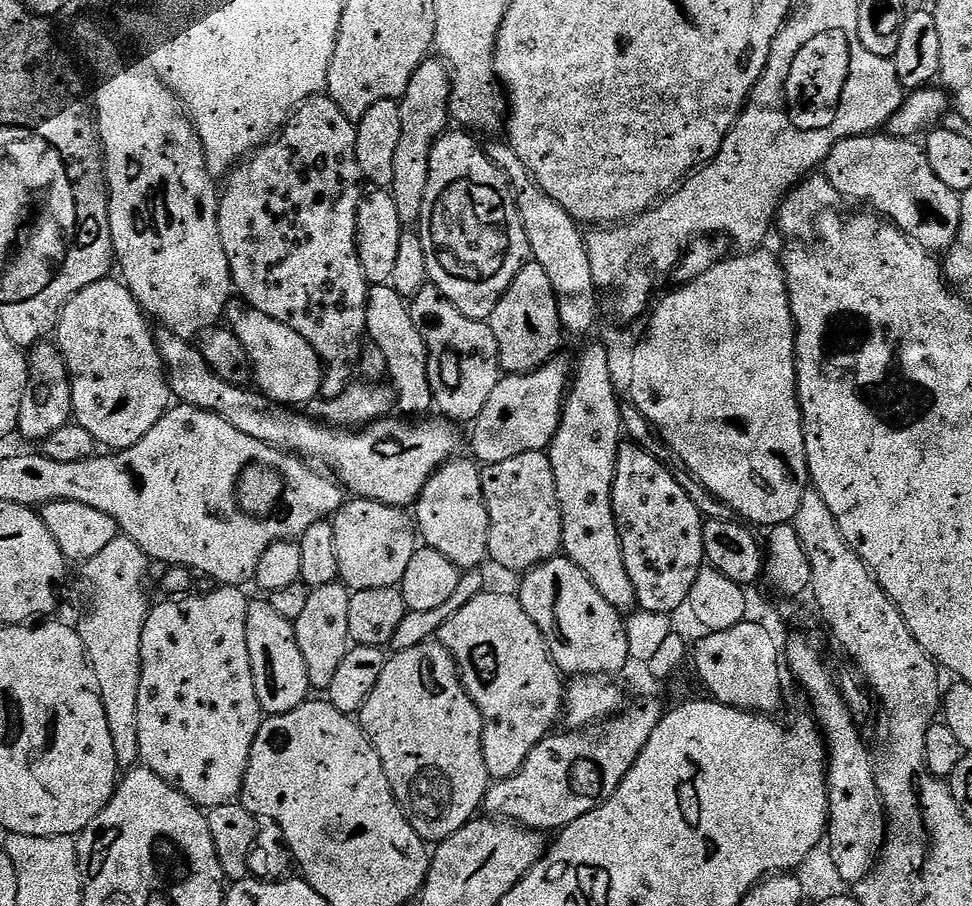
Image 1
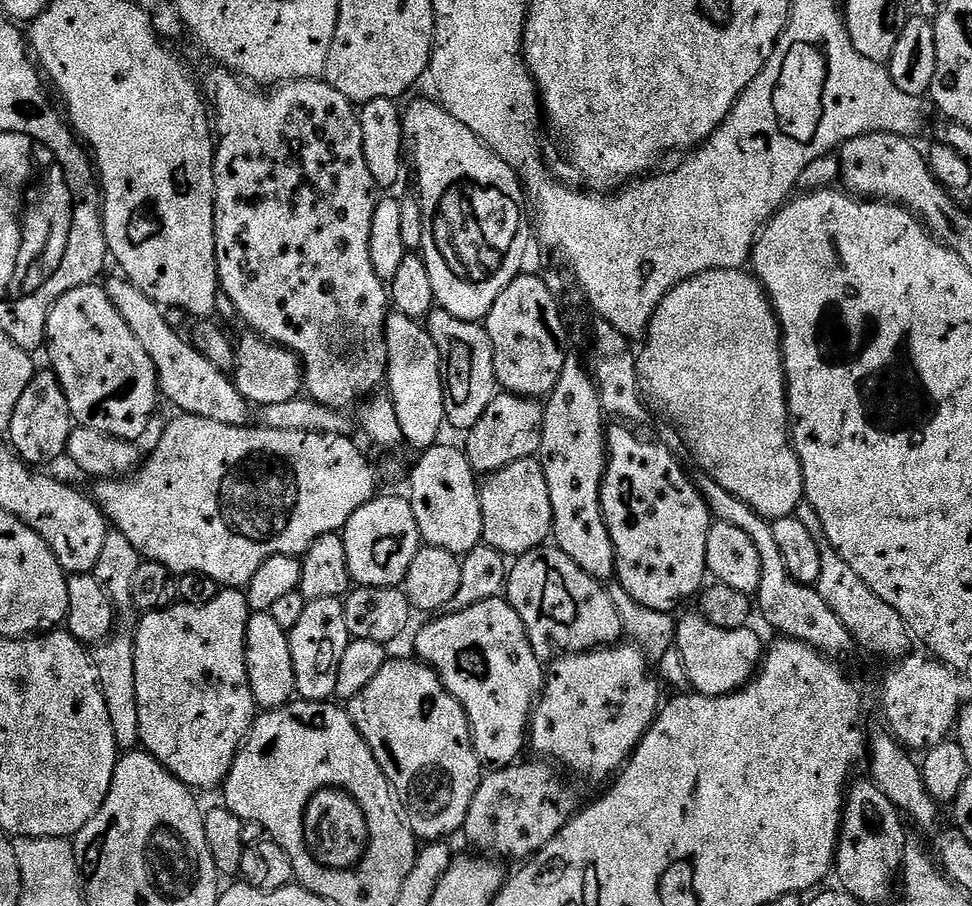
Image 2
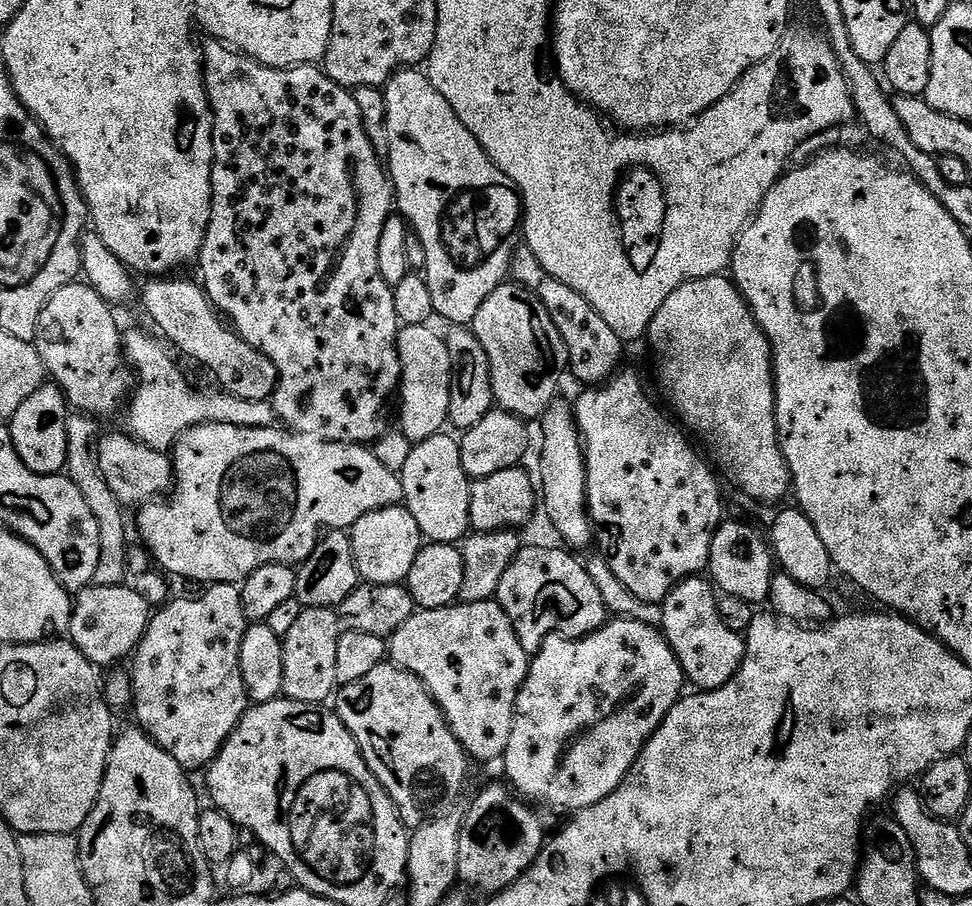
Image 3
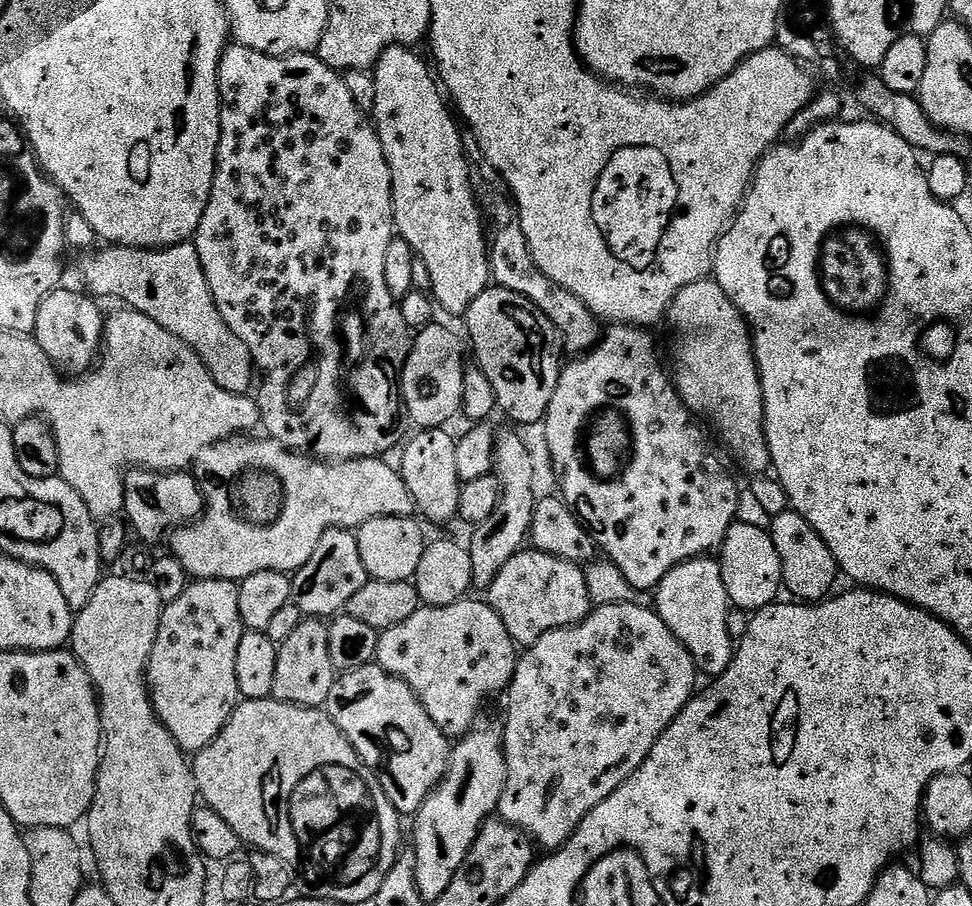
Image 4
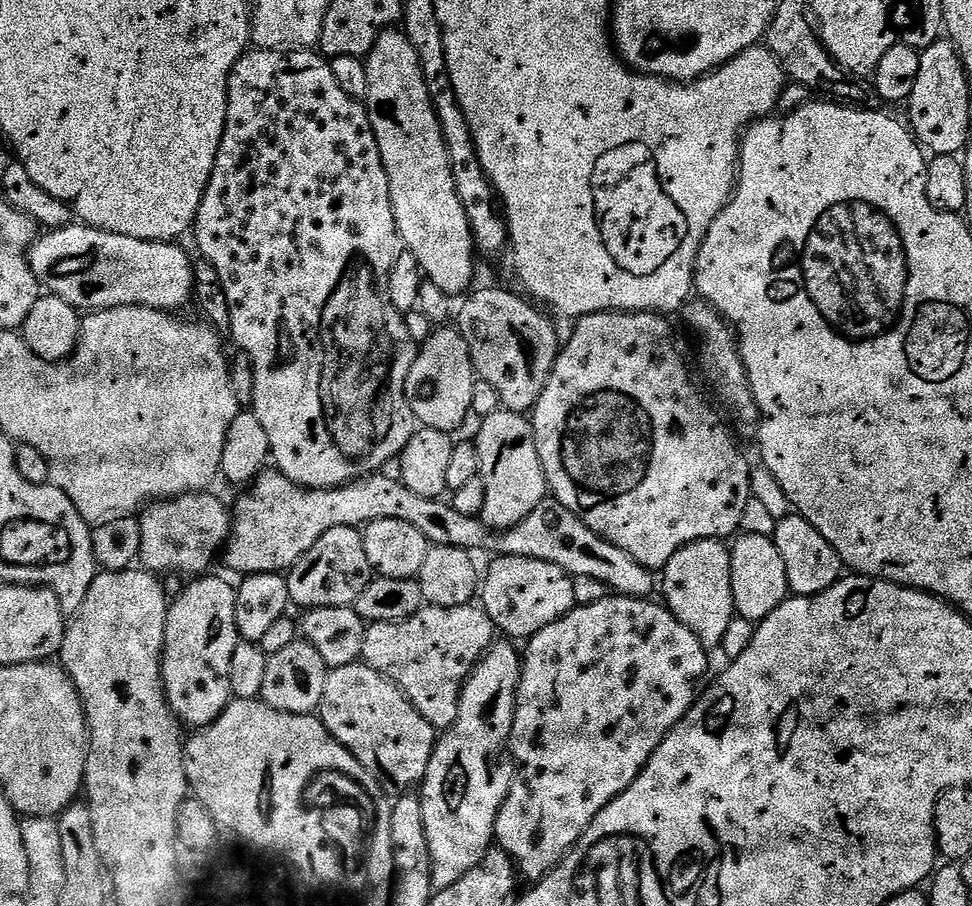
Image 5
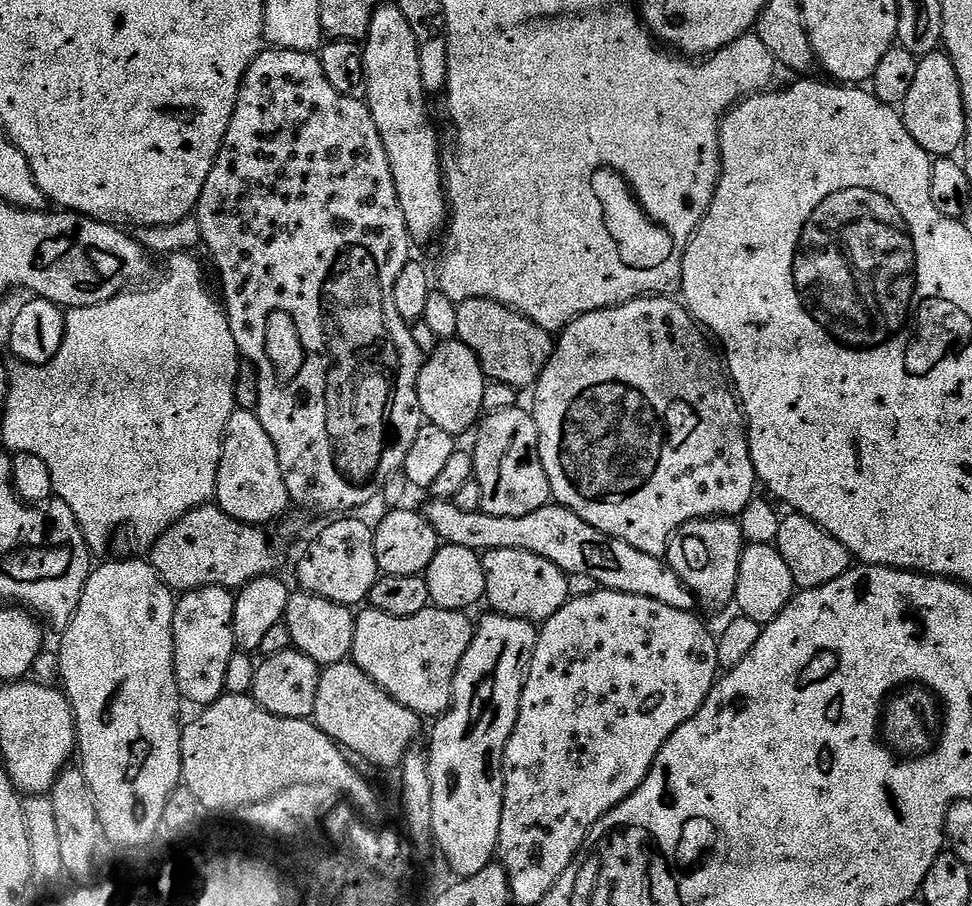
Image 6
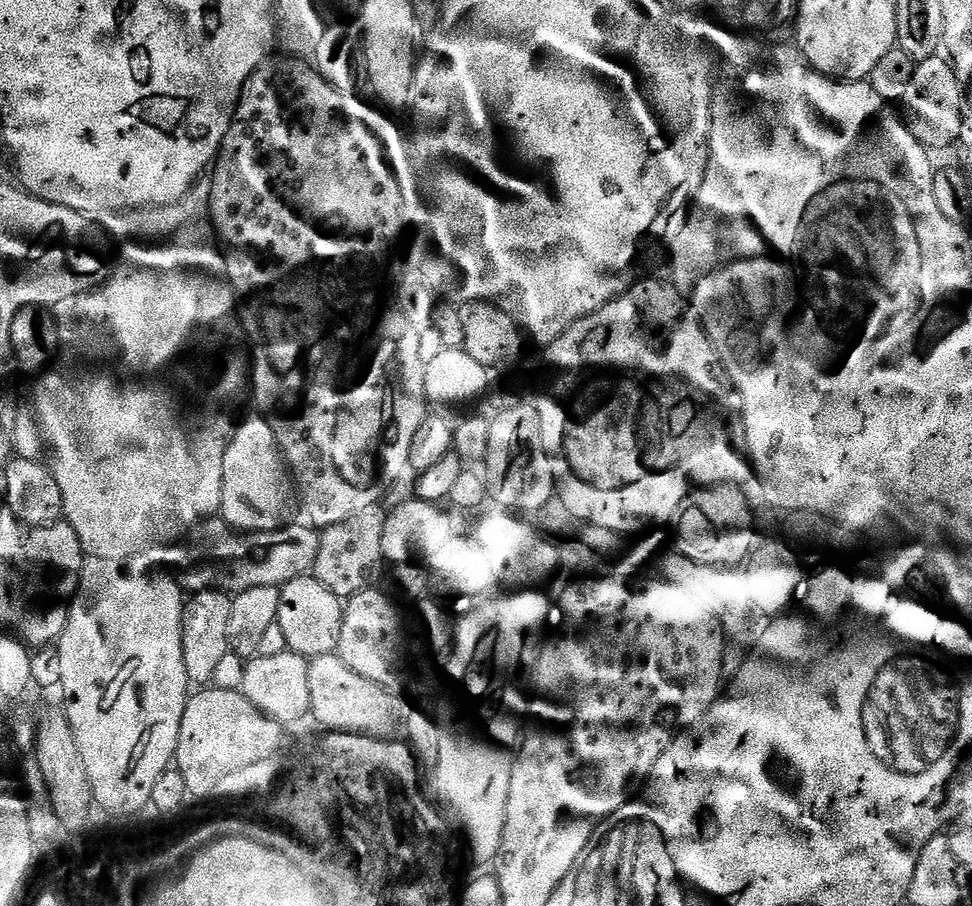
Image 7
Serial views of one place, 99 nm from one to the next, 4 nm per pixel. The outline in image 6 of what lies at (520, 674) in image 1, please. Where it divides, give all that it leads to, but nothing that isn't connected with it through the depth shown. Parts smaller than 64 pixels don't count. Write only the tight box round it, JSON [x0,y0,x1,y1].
[351,606,474,718]

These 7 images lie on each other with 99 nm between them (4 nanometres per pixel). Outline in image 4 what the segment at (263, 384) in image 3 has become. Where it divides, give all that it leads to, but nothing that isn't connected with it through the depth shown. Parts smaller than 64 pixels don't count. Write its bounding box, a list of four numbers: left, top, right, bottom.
[83,242,253,394]

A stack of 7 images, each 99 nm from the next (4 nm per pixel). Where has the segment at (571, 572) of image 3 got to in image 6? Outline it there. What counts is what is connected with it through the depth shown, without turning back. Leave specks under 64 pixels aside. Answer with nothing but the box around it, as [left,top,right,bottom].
[483,550,570,622]

